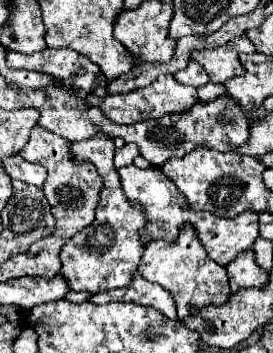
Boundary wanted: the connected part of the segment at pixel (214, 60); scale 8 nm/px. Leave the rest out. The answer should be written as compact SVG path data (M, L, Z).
M243 36L213 50L195 50L191 58L203 66L211 82L227 82L245 72L245 68L239 62L239 52L253 52L253 50L255 50L253 42L247 36Z

